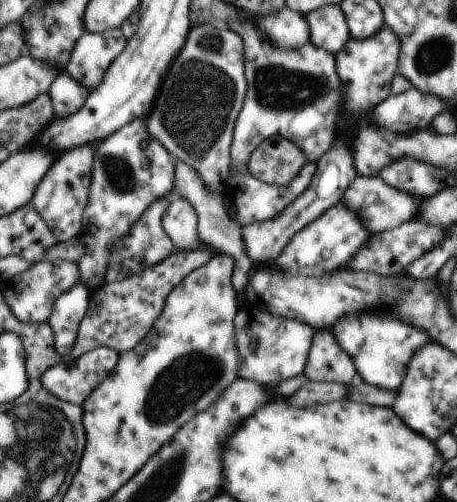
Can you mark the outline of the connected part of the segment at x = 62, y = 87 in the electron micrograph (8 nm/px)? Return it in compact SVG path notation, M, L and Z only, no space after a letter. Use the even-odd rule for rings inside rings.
M61 73L59 79L55 79L55 87L51 87L48 94L52 100L55 99L55 115L65 119L83 107L89 91L67 73Z

